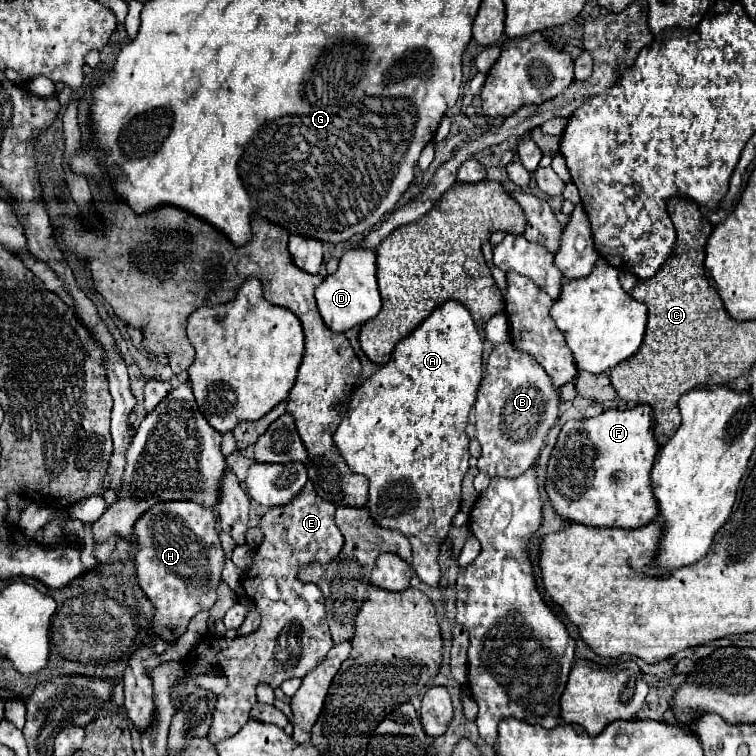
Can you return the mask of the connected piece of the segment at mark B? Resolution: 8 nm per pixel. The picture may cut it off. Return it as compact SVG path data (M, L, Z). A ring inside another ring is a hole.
M511 344L495 346L475 402L475 430L481 444L479 472L485 472L489 478L517 478L525 474L537 462L549 428L559 420L559 406L561 398L553 382L533 356L519 352Z

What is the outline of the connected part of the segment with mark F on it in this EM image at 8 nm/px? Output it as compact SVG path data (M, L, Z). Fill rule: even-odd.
M645 404L631 410L605 410L597 418L569 420L563 424L547 464L545 492L555 512L571 522L593 528L641 528L657 516L649 472L659 446L653 438L653 410Z

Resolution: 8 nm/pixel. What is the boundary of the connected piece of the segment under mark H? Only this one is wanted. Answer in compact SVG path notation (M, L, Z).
M191 500L157 502L137 520L133 536L137 540L137 580L155 608L151 630L167 644L173 644L183 636L189 620L197 612L209 610L217 600L215 590L225 560L217 536L217 516L213 508L205 508Z

